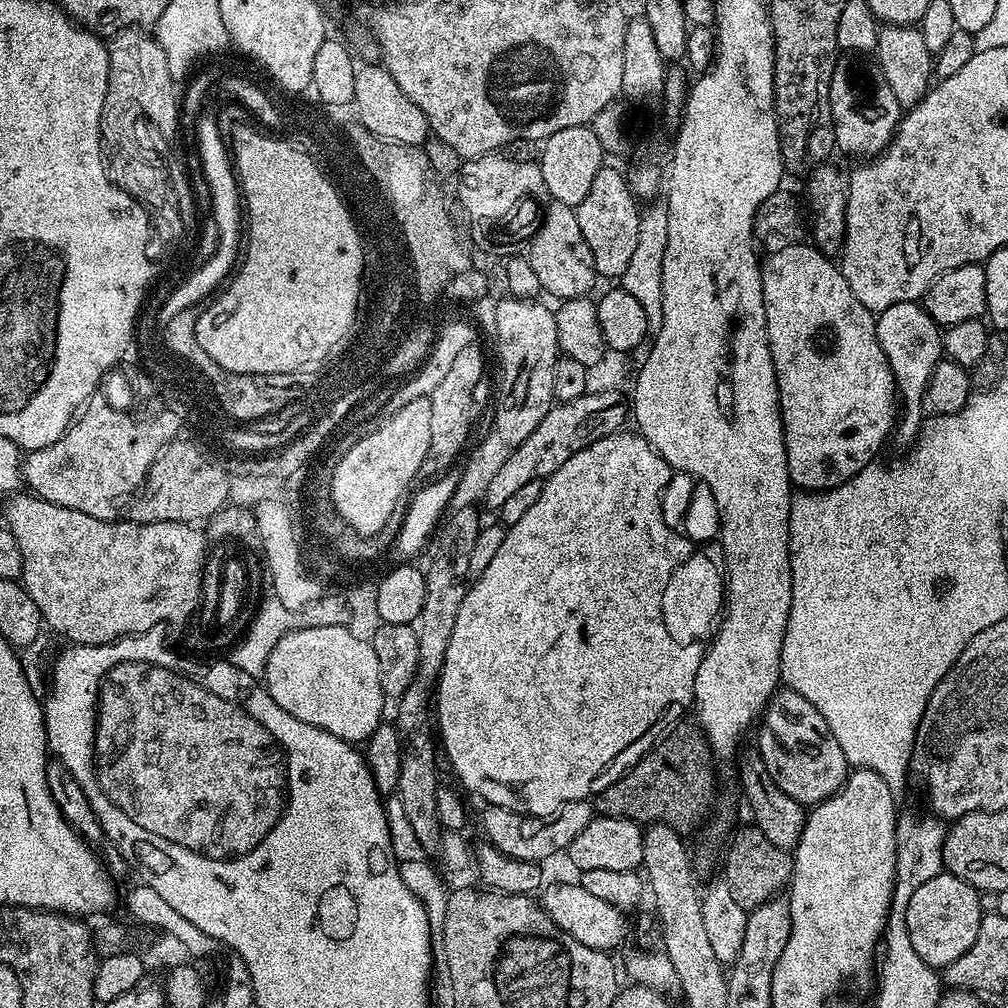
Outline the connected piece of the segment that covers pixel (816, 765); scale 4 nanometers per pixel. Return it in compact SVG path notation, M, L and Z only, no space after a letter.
M785 687L773 692L758 721L759 728L754 744L762 762L766 762L766 770L770 770L770 778L798 803L821 804L846 782L850 765L846 754L842 754L842 746L838 746L838 738L830 734L826 718L822 718L802 694Z

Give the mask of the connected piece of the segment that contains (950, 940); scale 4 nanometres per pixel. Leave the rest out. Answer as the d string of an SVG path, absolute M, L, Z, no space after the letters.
M946 870L914 890L906 906L906 930L915 953L918 958L922 958L922 962L926 962L926 966L942 970L958 962L958 958L962 958L962 954L974 946L982 915L980 900L981 893L962 878L951 876Z

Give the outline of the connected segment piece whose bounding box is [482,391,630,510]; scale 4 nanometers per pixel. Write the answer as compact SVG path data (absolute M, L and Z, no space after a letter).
M619 391L585 392L583 396L565 404L553 403L546 418L538 422L538 430L534 430L526 442L514 448L506 462L499 467L498 474L494 475L485 490L482 504L492 510L499 510L502 502L506 502L506 498L510 498L521 486L526 486L526 482L547 480L550 474L554 474L554 470L558 470L558 466L565 464L566 458L578 454L578 450L590 446L590 442L598 442L598 438L606 438L621 431L625 427L624 419L629 419L630 408L625 397L623 400L620 395Z

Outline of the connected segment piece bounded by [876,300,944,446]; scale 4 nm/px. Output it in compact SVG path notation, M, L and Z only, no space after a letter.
M917 301L898 302L898 306L890 306L876 316L876 333L878 342L886 354L886 362L890 362L890 370L894 374L894 382L902 411L894 429L895 439L900 439L904 446L911 445L920 435L922 415L920 408L924 404L924 391L930 382L930 374L934 366L944 356L944 338L941 325L930 318L930 314Z

